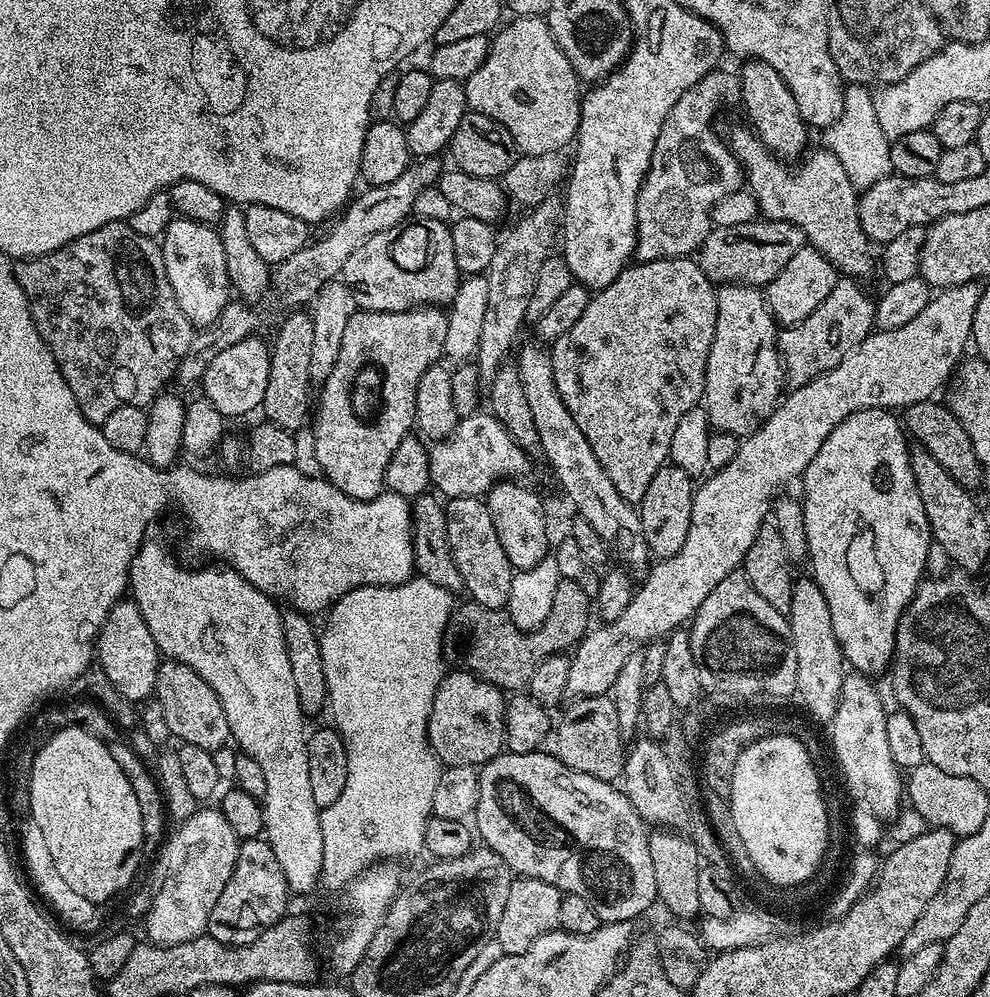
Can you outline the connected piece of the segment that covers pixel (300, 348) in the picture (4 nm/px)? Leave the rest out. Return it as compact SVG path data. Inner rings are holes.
M292 310L288 317L285 318L284 321L280 324L280 330L276 334L276 341L271 341L270 351L272 353L272 357L270 358L270 379L266 382L266 398L264 399L262 405L262 413L264 412L263 419L267 421L269 424L273 424L274 426L278 426L282 430L286 430L287 432L291 432L293 434L299 433L299 428L307 429L310 424L310 416L308 420L308 403L313 403L314 400L314 382L310 378L310 350L314 350L314 322L312 321L311 315L307 311L304 310Z

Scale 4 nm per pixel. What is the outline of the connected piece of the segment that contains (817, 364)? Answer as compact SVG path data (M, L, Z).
M837 279L834 290L818 305L818 310L802 322L789 324L779 333L778 347L787 383L792 388L818 378L826 370L834 370L854 346L858 346L873 331L876 323L876 300L864 293L859 279Z

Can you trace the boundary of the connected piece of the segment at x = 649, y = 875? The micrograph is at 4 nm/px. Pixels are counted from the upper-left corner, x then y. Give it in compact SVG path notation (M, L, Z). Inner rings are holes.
M505 750L499 756L495 756L493 760L486 761L479 769L479 773L480 790L474 813L475 831L478 833L479 839L480 836L484 839L481 840L483 847L489 848L494 854L501 856L517 877L538 878L542 882L550 882L559 892L582 894L582 898L586 898L586 902L590 902L590 906L594 906L594 910L598 910L600 921L609 924L617 924L623 920L635 921L636 916L642 915L652 903L654 905L657 903L654 862L650 862L650 846L648 845L649 829L646 827L644 819L636 813L636 808L630 806L630 802L624 797L623 791L615 783L590 778L590 774L570 770L570 766L566 766L560 761L559 755L547 756L544 750L527 752L526 754L514 754Z

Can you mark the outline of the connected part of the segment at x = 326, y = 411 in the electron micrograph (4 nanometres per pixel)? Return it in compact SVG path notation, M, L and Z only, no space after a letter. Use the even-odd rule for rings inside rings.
M429 306L426 308L412 308L408 312L365 312L356 310L352 312L350 322L346 322L346 330L342 333L342 350L338 350L338 358L334 364L331 375L322 382L321 390L318 392L318 404L320 400L320 417L315 417L311 425L312 452L316 455L316 464L321 468L323 479L330 481L342 494L350 494L355 500L373 500L385 491L384 479L386 478L386 466L390 458L394 458L394 450L398 450L398 442L402 442L404 436L413 431L416 418L416 391L418 382L426 370L430 370L432 364L437 363L445 355L444 343L446 342L448 313L443 307Z

